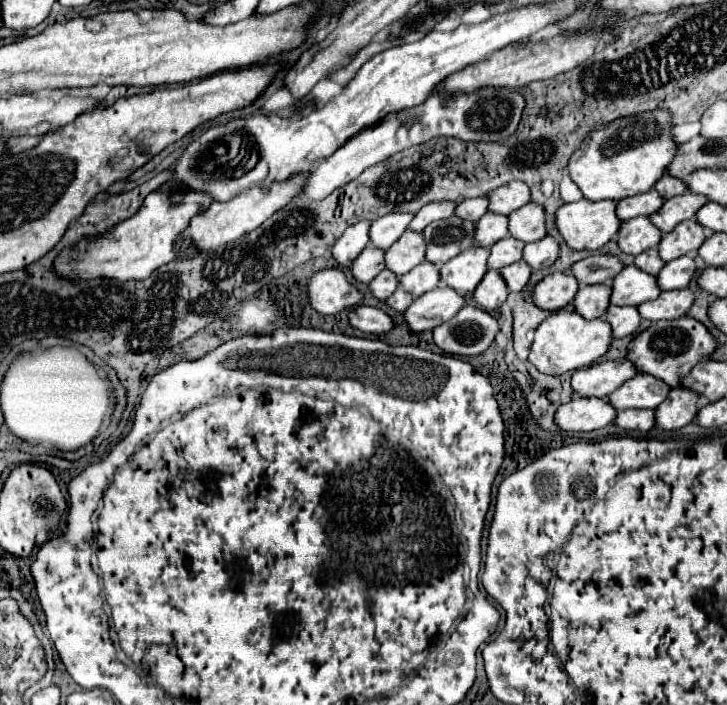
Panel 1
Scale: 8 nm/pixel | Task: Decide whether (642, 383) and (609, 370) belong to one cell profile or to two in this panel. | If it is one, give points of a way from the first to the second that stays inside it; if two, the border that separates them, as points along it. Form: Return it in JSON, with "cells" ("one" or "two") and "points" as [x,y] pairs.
{"cells":"two","points":[[608,396],[616,389],[619,389],[626,381],[636,377],[639,372]]}

